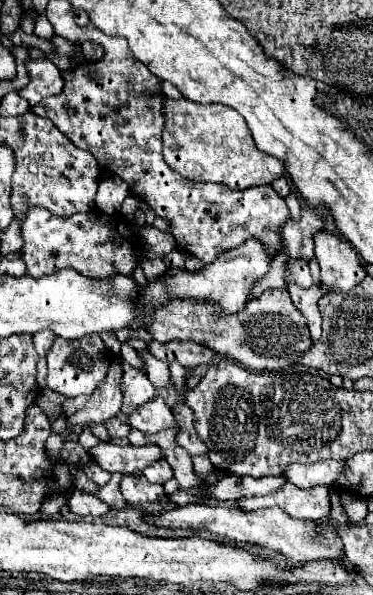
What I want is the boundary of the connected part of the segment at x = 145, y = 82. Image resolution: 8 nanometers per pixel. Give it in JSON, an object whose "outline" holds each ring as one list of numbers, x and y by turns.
{"outline":[[69,21,69,25,57,35,77,45,87,39,95,41,105,49,105,57,101,61,79,63,73,71,63,73,63,91,31,107,35,115,53,121,75,147,89,151,101,169,127,179,133,195,149,203,157,217,167,217,171,221,171,233,177,247,203,263,213,263,215,257,239,247,249,237,259,239,271,249,281,245,279,229,287,223,289,209,285,199,279,197,271,185,231,191,229,187,219,187,219,183,187,183,187,179,167,167,161,155,161,79,157,81,155,75,131,55,127,39,107,37,103,31,95,29,93,23,79,27,75,21]]}

